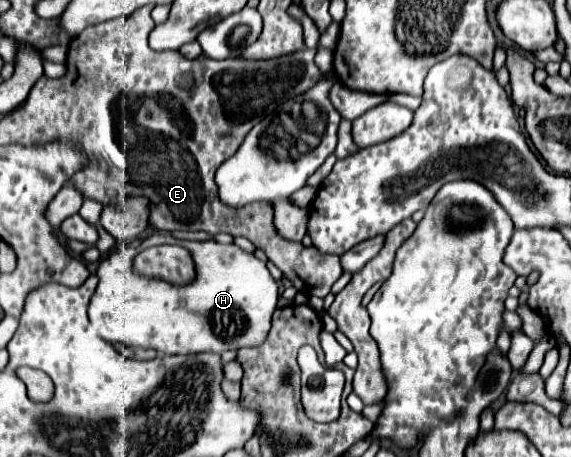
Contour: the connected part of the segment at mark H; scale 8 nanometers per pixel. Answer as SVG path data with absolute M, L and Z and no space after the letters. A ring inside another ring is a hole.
M154 233L146 237L138 247L122 247L110 253L98 267L98 287L88 307L88 317L98 335L110 343L124 343L128 347L144 347L156 349L164 355L190 355L190 353L224 353L230 349L242 347L258 347L264 343L270 331L270 319L276 311L278 303L278 285L272 279L264 261L260 261L254 253L246 253L240 247L220 245L216 241L180 241L166 233ZM154 245L180 245L190 251L192 261L196 261L196 283L188 287L176 287L172 283L164 283L160 279L148 279L136 275L132 271L132 259Z

